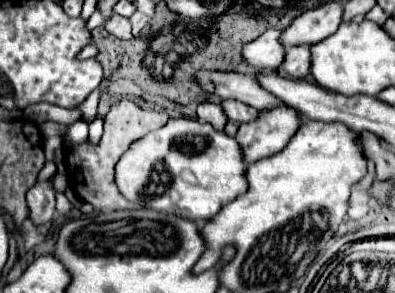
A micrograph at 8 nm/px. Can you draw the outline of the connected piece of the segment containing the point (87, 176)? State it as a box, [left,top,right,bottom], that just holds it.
[62,100,168,212]

